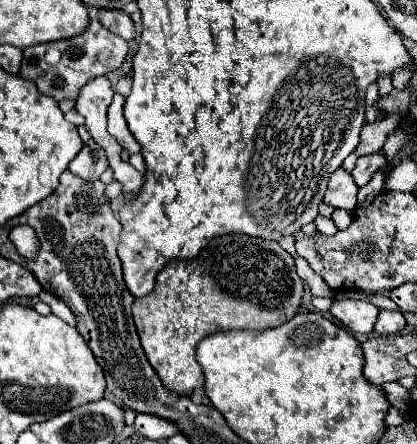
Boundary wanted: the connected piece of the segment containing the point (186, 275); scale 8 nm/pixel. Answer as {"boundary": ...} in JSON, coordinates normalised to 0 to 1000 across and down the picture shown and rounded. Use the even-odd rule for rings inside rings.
{"boundary":[[[528,529],[513,534],[470,583],[412,583],[374,619],[374,646],[360,664],[326,673],[317,709],[326,745],[360,822],[384,845],[388,863],[422,885],[451,890],[489,872],[489,840],[470,813],[470,777],[494,755],[552,741],[638,741],[695,723],[719,691],[729,637],[710,615],[705,583],[662,543],[638,543],[600,529]]]}

